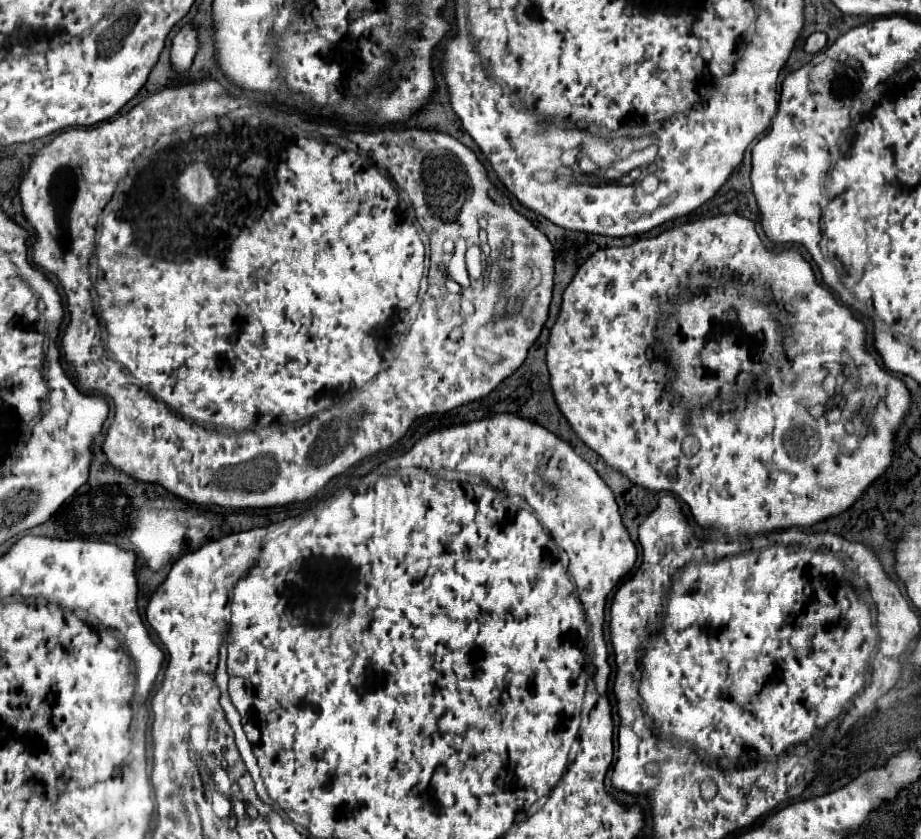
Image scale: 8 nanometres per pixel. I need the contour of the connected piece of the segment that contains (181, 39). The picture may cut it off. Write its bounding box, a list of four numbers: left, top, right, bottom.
[170,25,198,73]

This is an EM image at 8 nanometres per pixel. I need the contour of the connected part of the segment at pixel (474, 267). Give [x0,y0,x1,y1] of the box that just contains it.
[465,246,483,278]

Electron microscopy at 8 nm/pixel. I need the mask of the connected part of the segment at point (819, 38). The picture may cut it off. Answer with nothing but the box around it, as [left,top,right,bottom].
[804,33,826,55]

